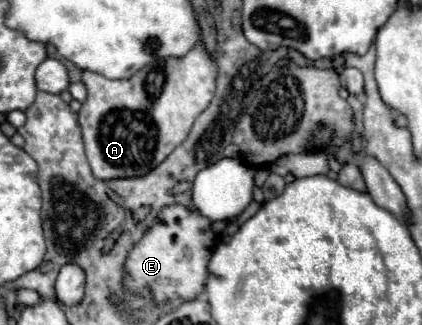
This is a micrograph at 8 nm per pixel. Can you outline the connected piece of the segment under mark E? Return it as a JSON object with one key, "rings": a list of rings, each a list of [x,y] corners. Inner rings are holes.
{"rings":[[[167,206],[157,216],[155,224],[147,230],[141,242],[129,252],[125,260],[125,284],[143,296],[151,296],[155,302],[173,300],[175,304],[195,300],[209,276],[207,262],[215,250],[215,236],[211,222],[197,210],[185,206]]]}

